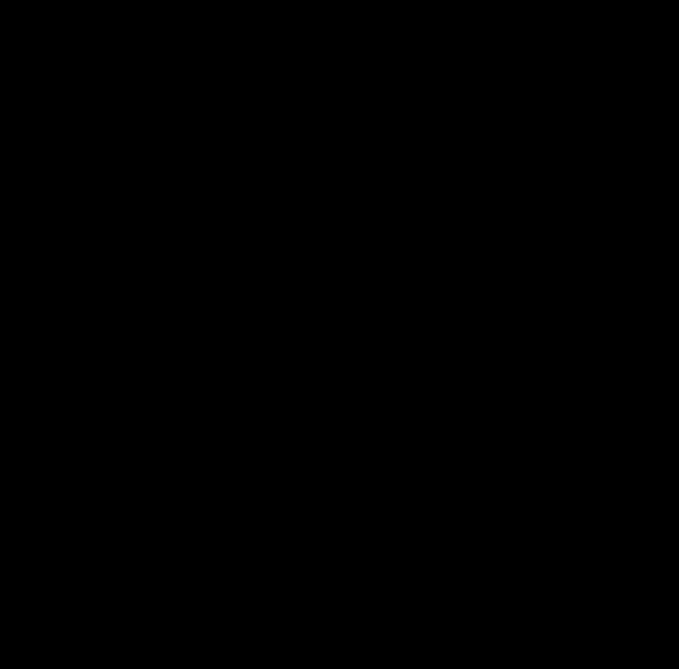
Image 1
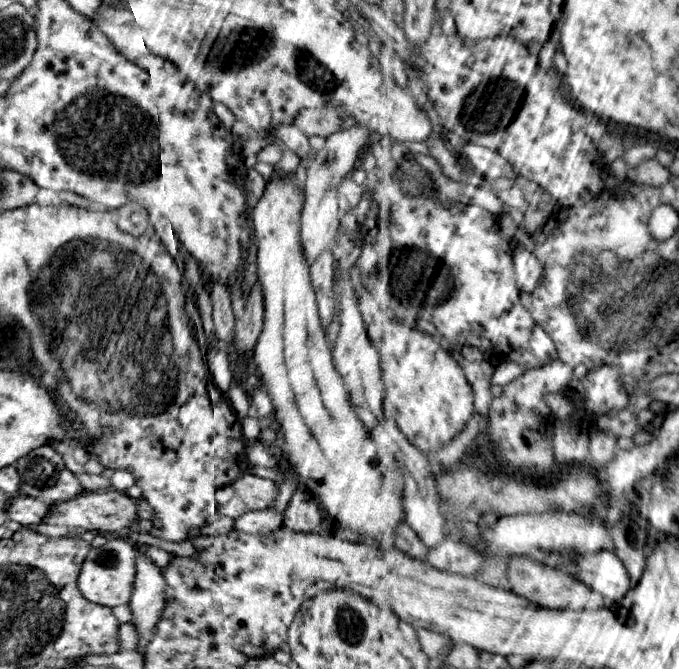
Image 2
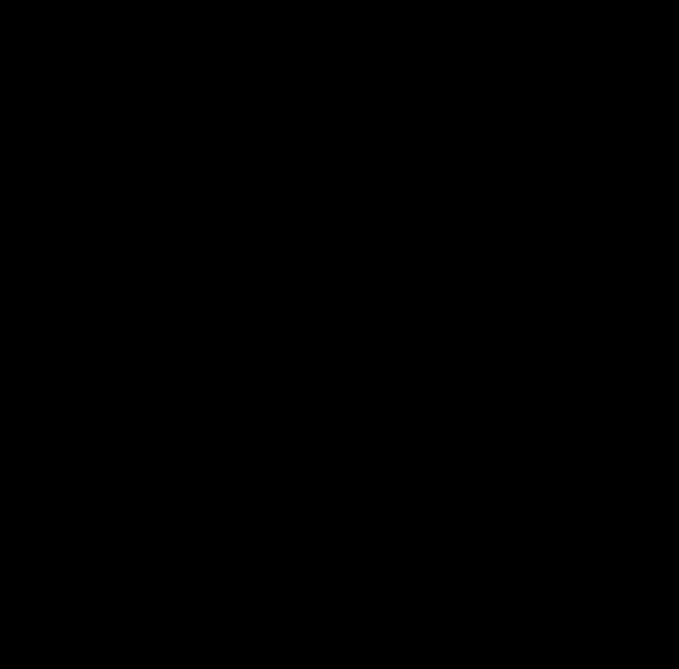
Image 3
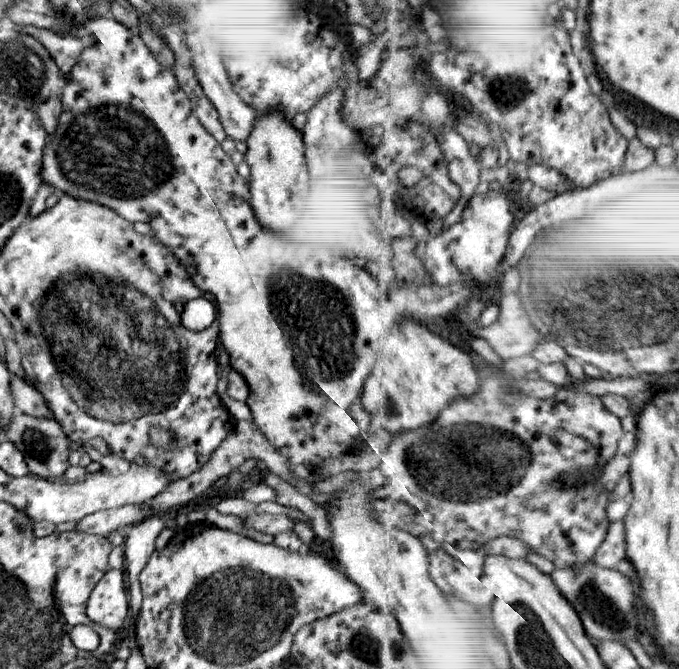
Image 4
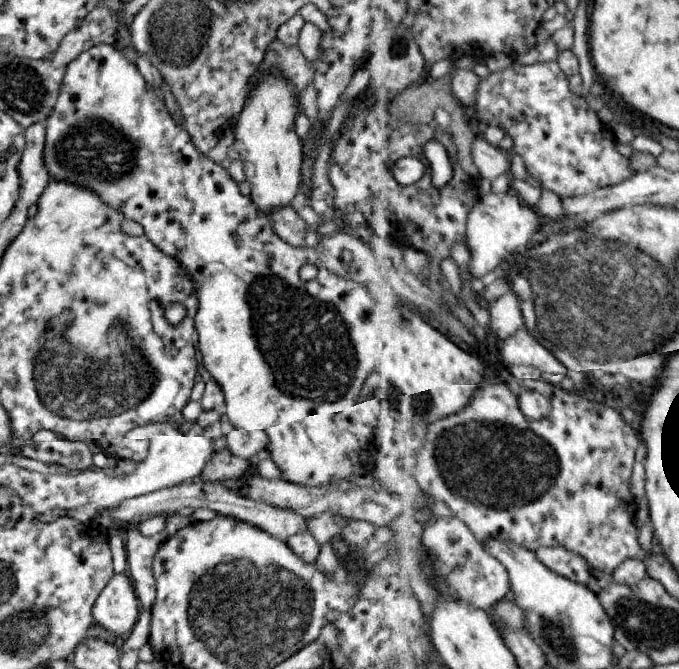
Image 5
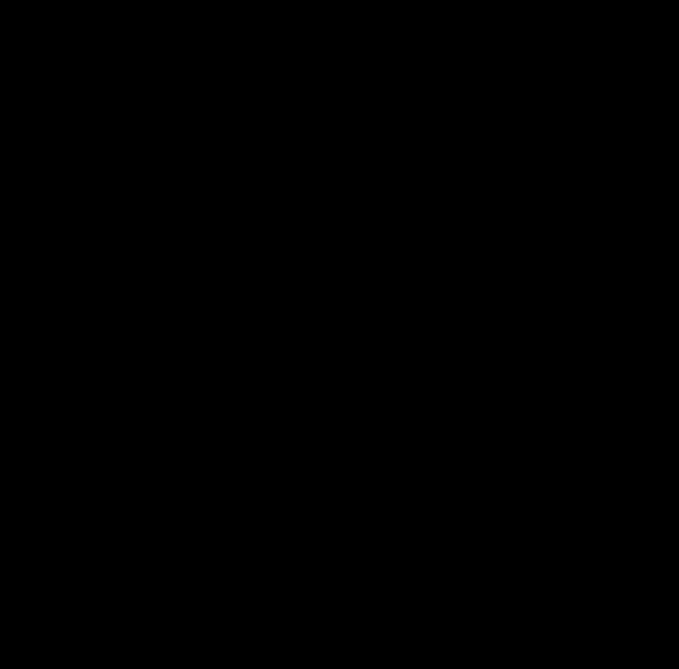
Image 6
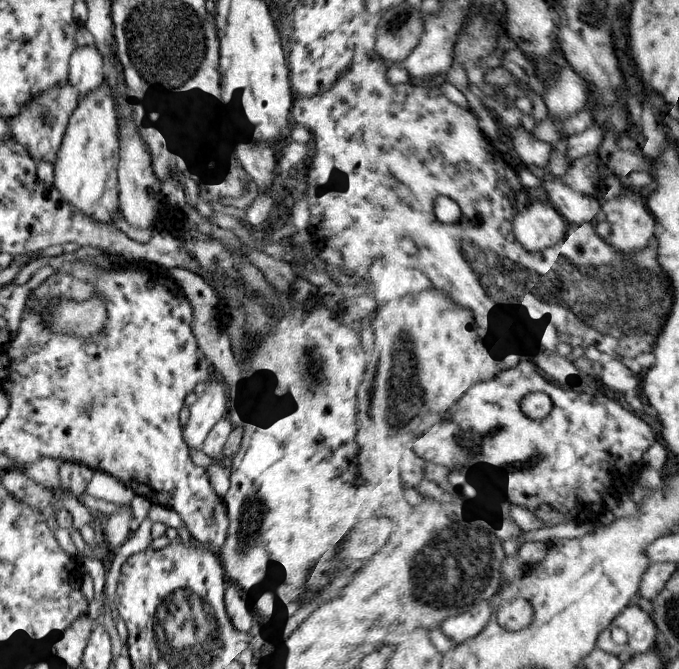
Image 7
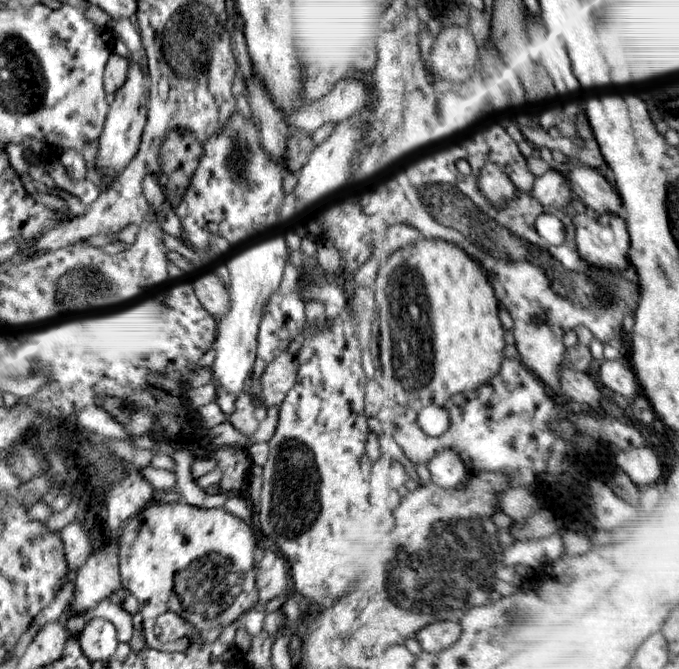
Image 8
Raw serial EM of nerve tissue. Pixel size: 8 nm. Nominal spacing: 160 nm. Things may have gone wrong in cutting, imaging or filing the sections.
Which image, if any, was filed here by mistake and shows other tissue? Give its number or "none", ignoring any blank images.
none

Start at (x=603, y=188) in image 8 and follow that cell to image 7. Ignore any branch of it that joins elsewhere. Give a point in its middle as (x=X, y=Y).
(x=578, y=210)

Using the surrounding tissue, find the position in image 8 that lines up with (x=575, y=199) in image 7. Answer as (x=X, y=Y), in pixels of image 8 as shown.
(x=564, y=162)

